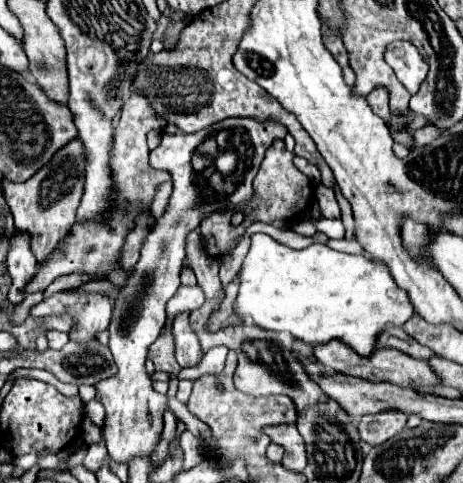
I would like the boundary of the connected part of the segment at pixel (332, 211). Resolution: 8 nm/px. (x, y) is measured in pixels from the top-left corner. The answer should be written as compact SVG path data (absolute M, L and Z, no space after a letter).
M318 185L316 187L316 195L318 195L318 205L320 205L320 213L328 219L340 219L340 207L336 201L336 195L332 189Z

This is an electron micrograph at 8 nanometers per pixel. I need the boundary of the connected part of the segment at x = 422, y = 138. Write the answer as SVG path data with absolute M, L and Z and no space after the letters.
M426 125L426 127L418 129L418 131L414 131L412 137L414 137L416 147L422 147L422 145L426 145L426 143L432 143L432 141L438 139L440 135L444 135L442 129L438 129L438 127L434 127L434 125Z

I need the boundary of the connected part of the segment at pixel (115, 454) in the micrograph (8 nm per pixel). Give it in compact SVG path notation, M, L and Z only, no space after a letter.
M224 119L222 123L216 123L212 127L206 127L196 133L182 133L176 127L166 127L162 133L162 141L156 149L150 151L150 165L154 169L164 169L172 173L172 183L174 191L168 201L168 209L162 215L162 219L156 221L152 231L146 235L140 261L134 265L130 271L128 283L122 287L118 293L114 313L112 313L112 323L108 327L110 331L110 349L114 355L114 361L118 365L118 373L110 379L102 379L102 383L96 383L96 401L104 405L106 409L106 419L102 427L102 435L106 441L106 449L110 451L112 459L118 463L128 463L136 455L150 453L156 447L158 435L162 431L162 417L164 411L168 409L168 395L156 393L152 389L152 379L144 369L146 353L148 347L156 341L160 335L160 329L164 327L166 321L166 301L176 293L180 287L180 269L184 263L184 241L186 235L200 225L200 221L214 213L214 211L236 211L236 207L244 201L250 201L254 197L254 177L258 173L258 167L264 159L266 149L272 145L274 139L284 139L286 137L286 127L282 123L274 123L274 119L266 119L266 123L258 123L256 119Z

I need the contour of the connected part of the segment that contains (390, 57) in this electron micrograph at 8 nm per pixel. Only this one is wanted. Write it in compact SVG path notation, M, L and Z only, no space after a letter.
M408 41L390 43L386 49L386 63L396 71L396 77L410 93L418 91L420 83L426 79L428 73L426 61Z

